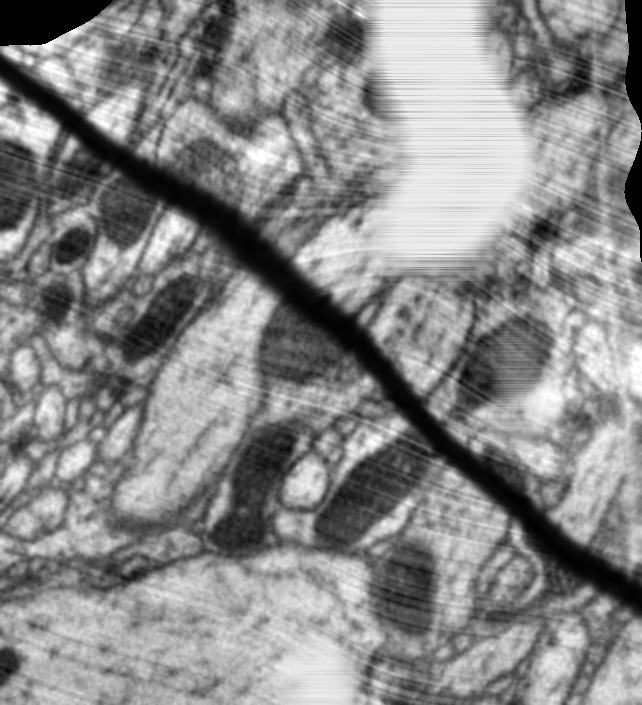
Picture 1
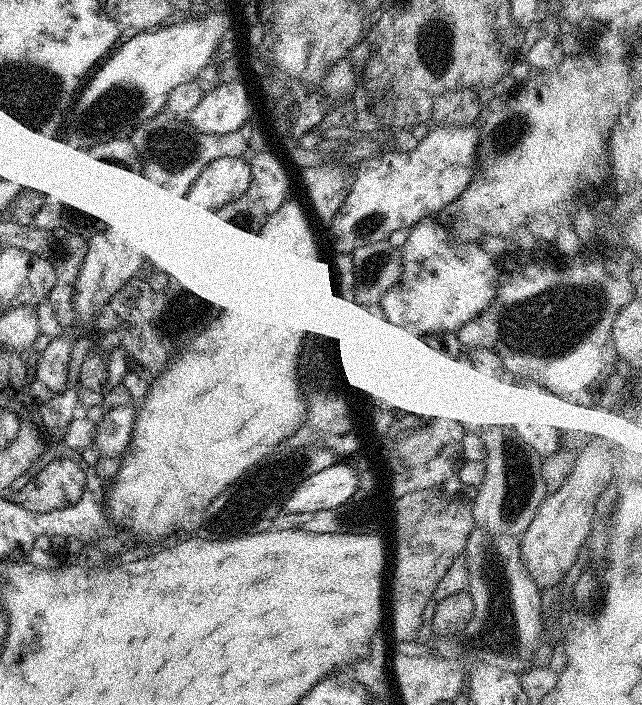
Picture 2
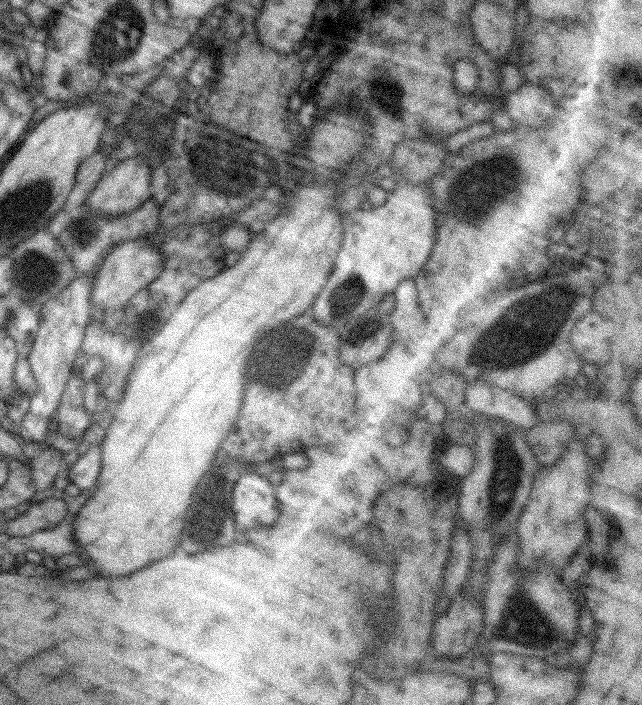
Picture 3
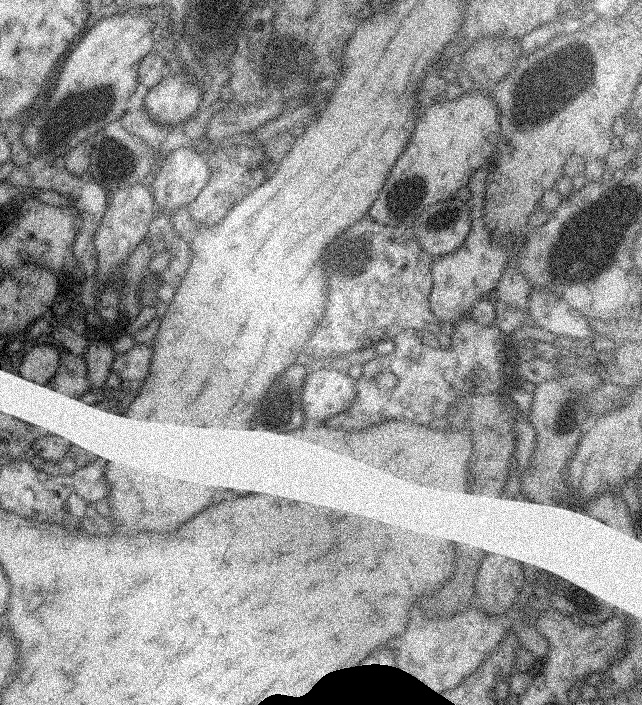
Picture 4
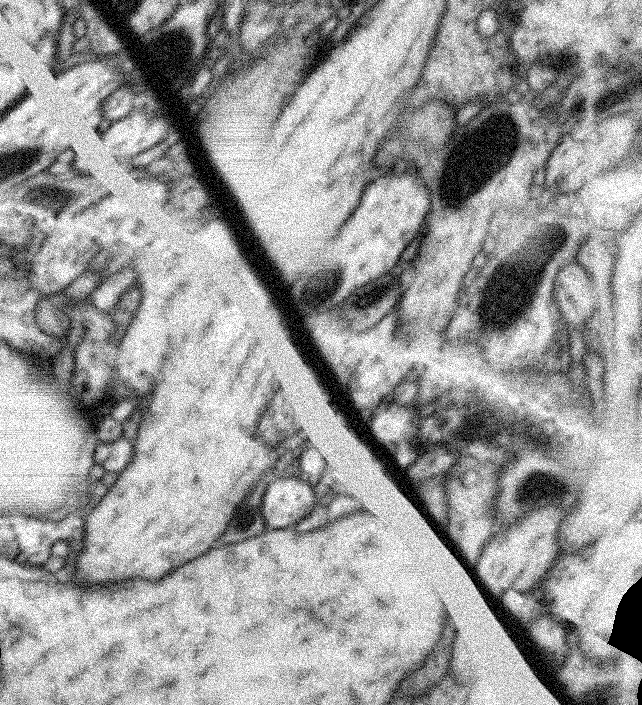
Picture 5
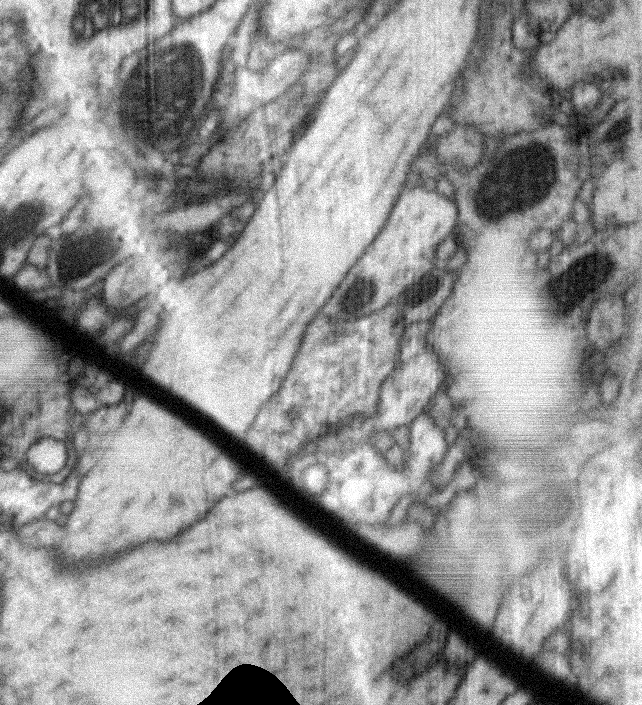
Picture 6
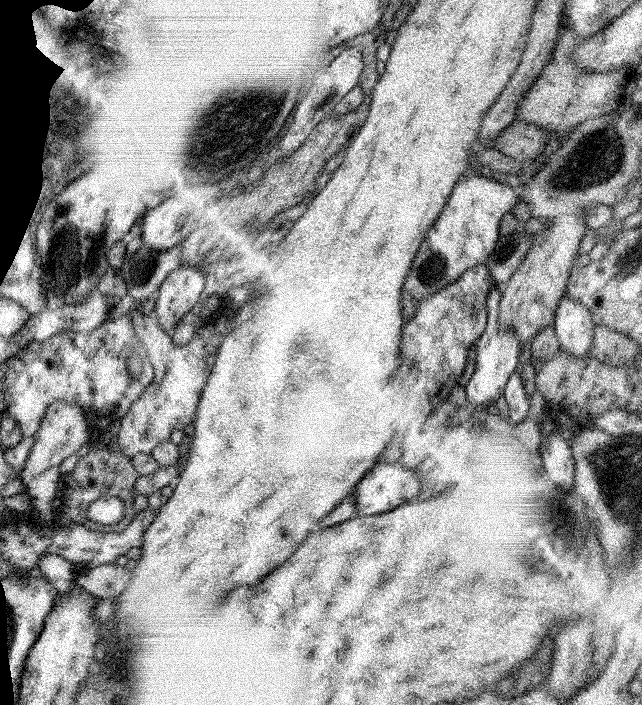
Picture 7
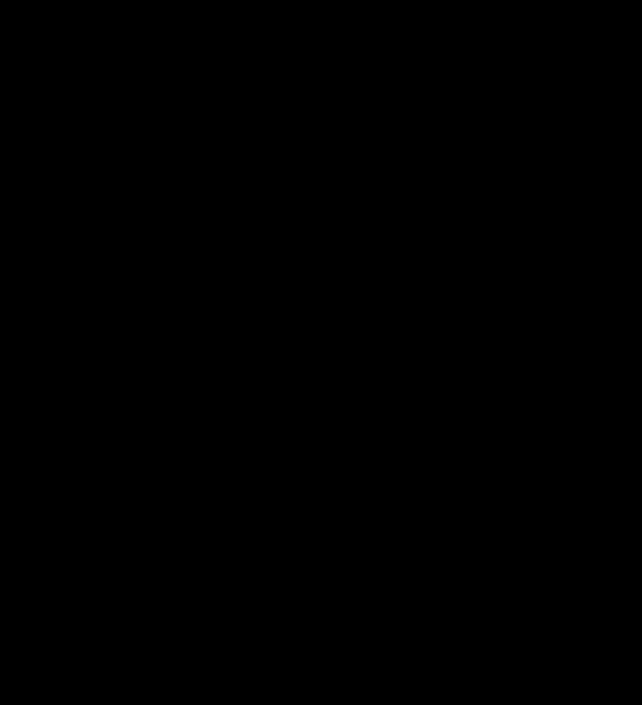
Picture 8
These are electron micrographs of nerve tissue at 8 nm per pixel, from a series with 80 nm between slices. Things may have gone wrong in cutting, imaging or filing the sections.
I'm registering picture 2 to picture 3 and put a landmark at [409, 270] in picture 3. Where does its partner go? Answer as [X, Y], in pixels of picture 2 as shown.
[430, 207]

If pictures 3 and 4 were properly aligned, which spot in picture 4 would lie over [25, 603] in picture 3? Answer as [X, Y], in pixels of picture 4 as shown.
[71, 562]

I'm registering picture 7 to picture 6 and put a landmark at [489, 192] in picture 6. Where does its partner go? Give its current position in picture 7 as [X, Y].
[551, 172]

